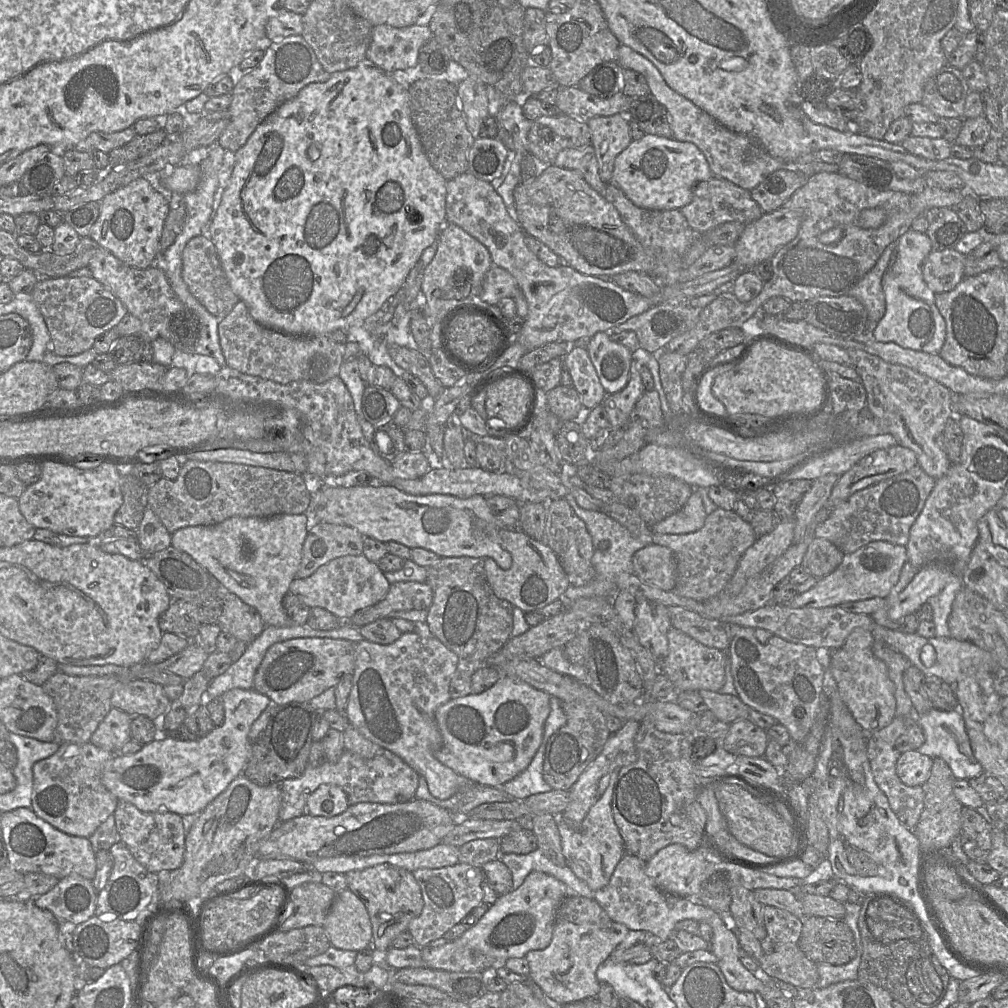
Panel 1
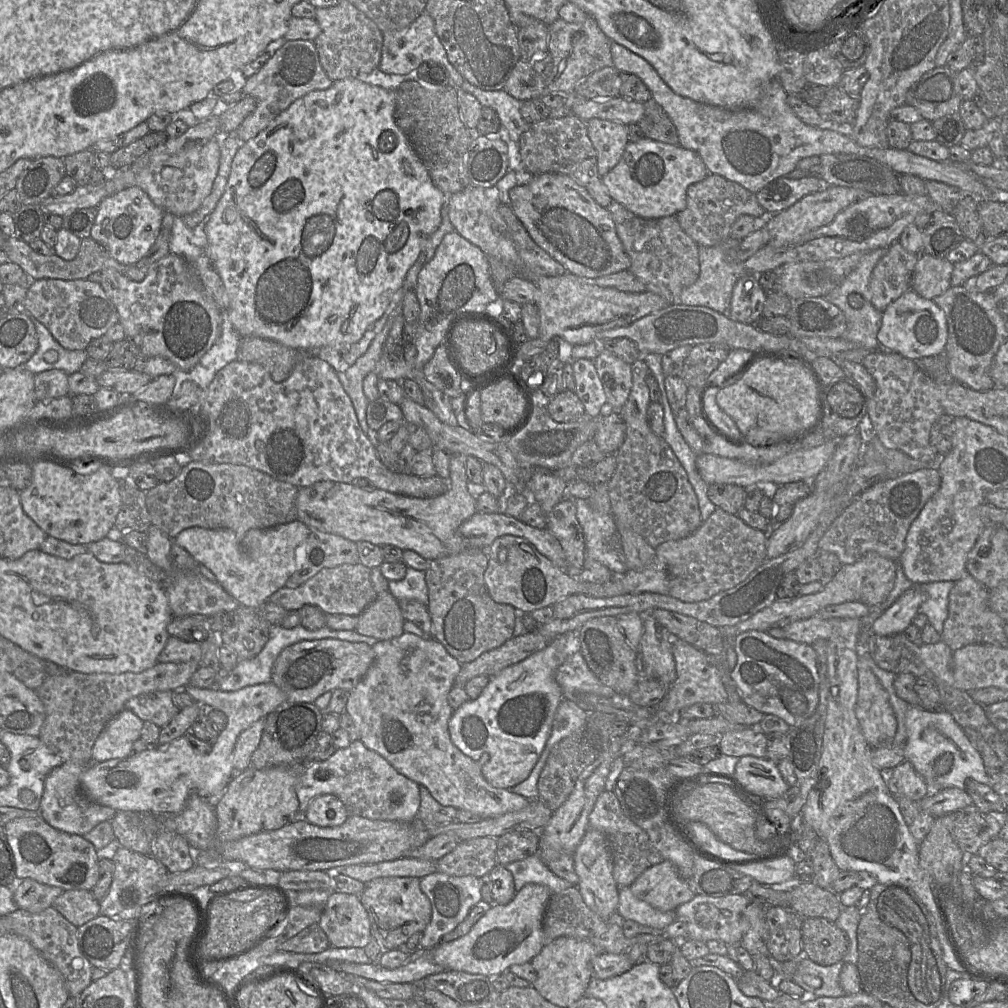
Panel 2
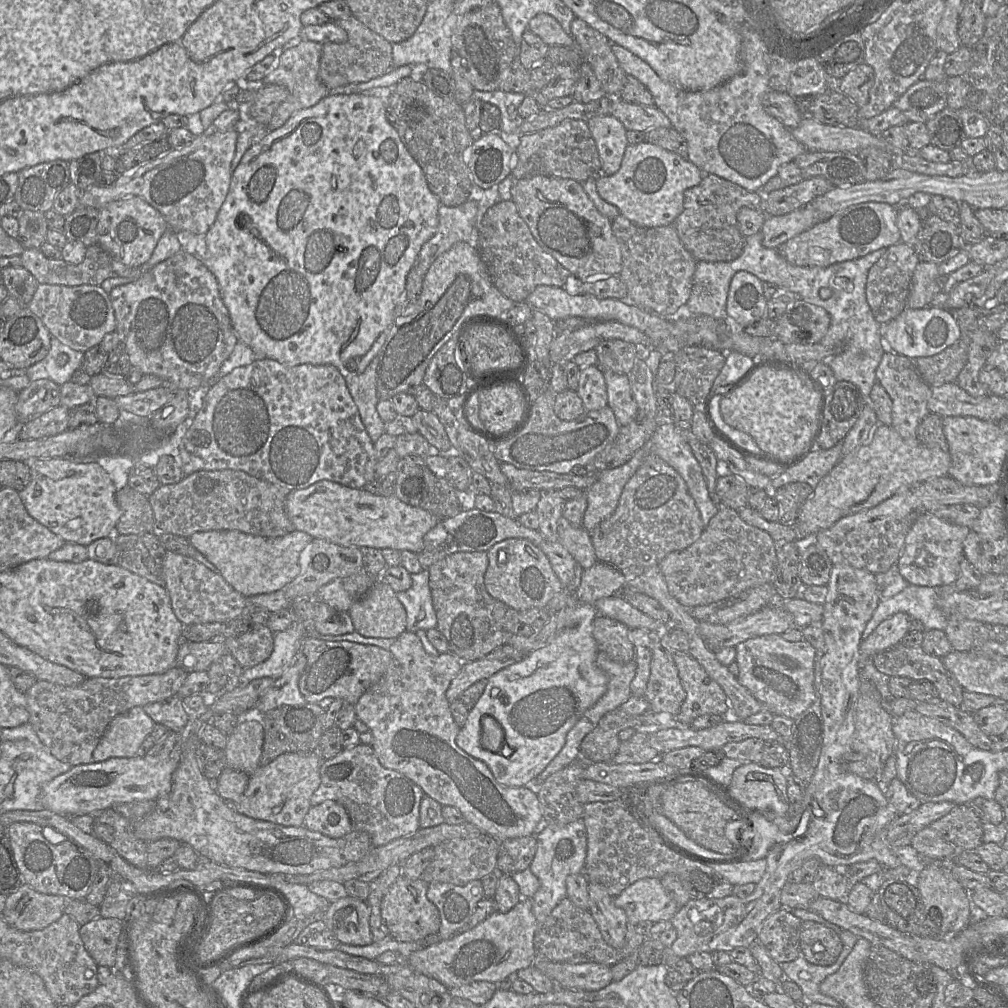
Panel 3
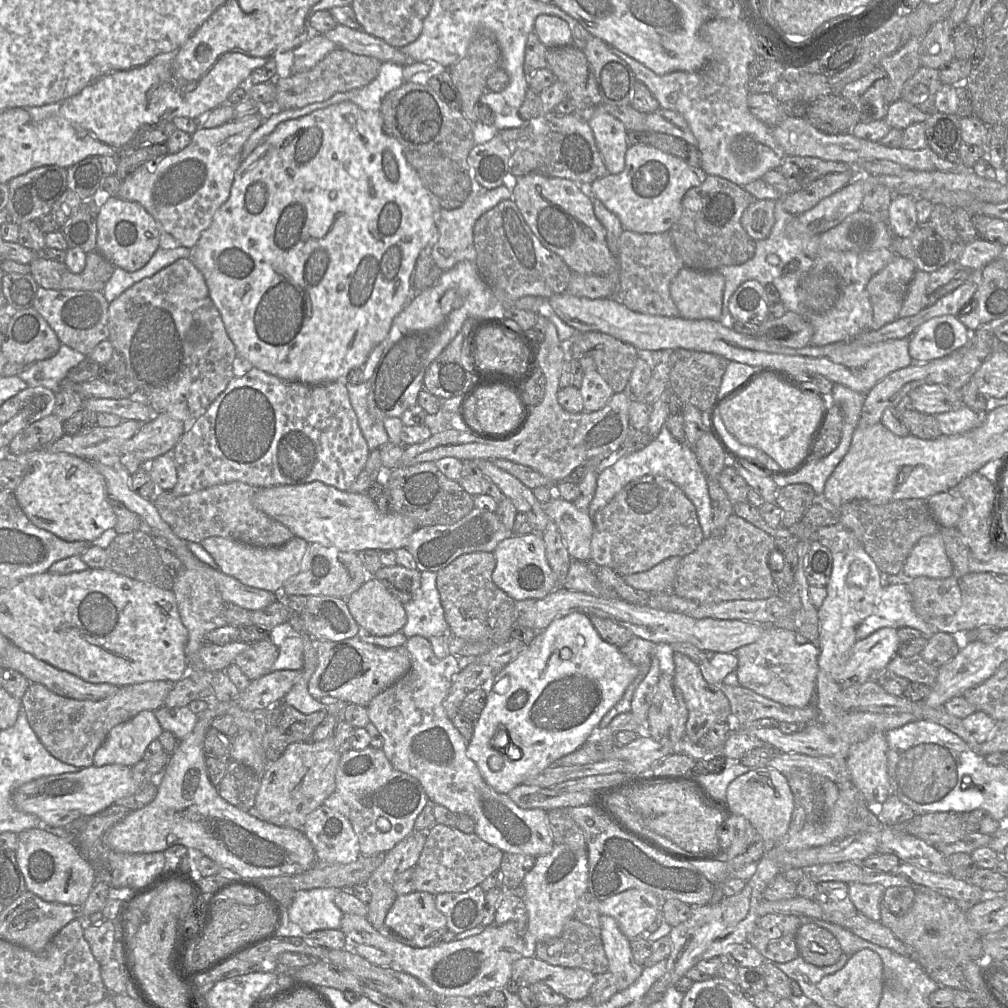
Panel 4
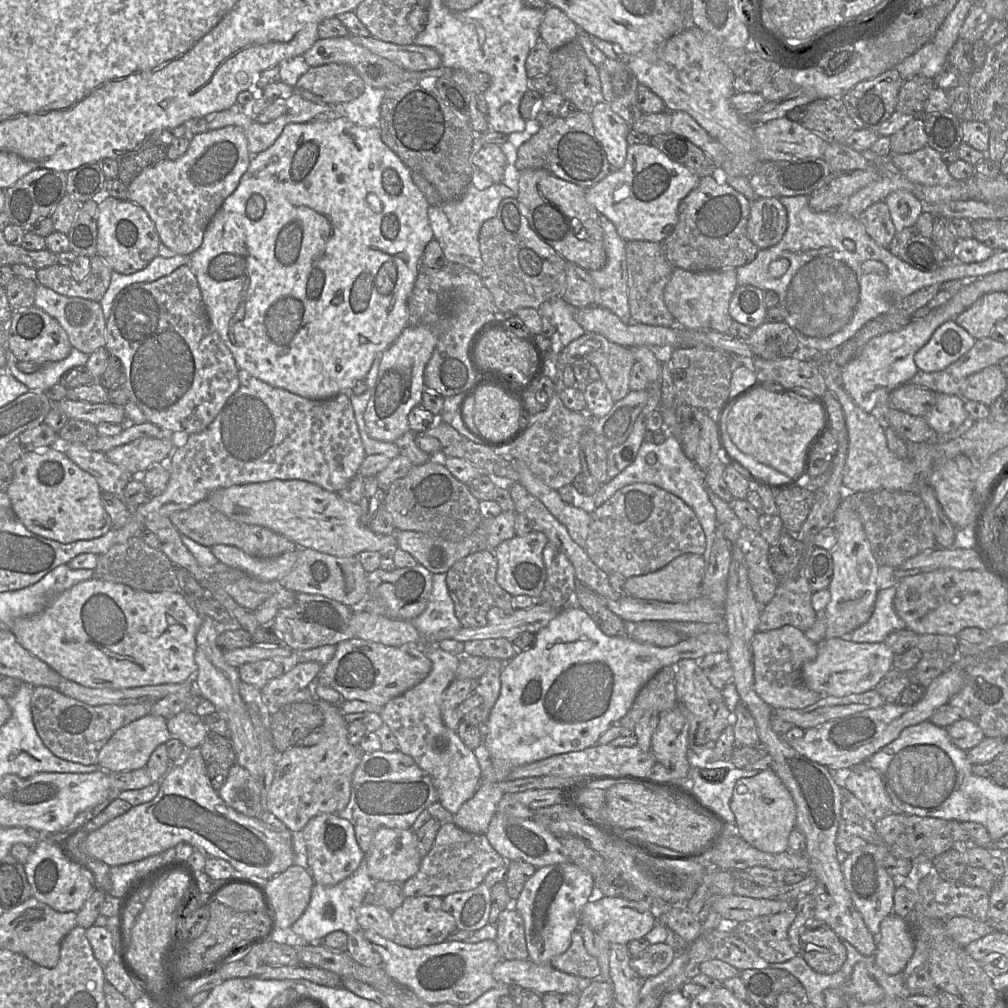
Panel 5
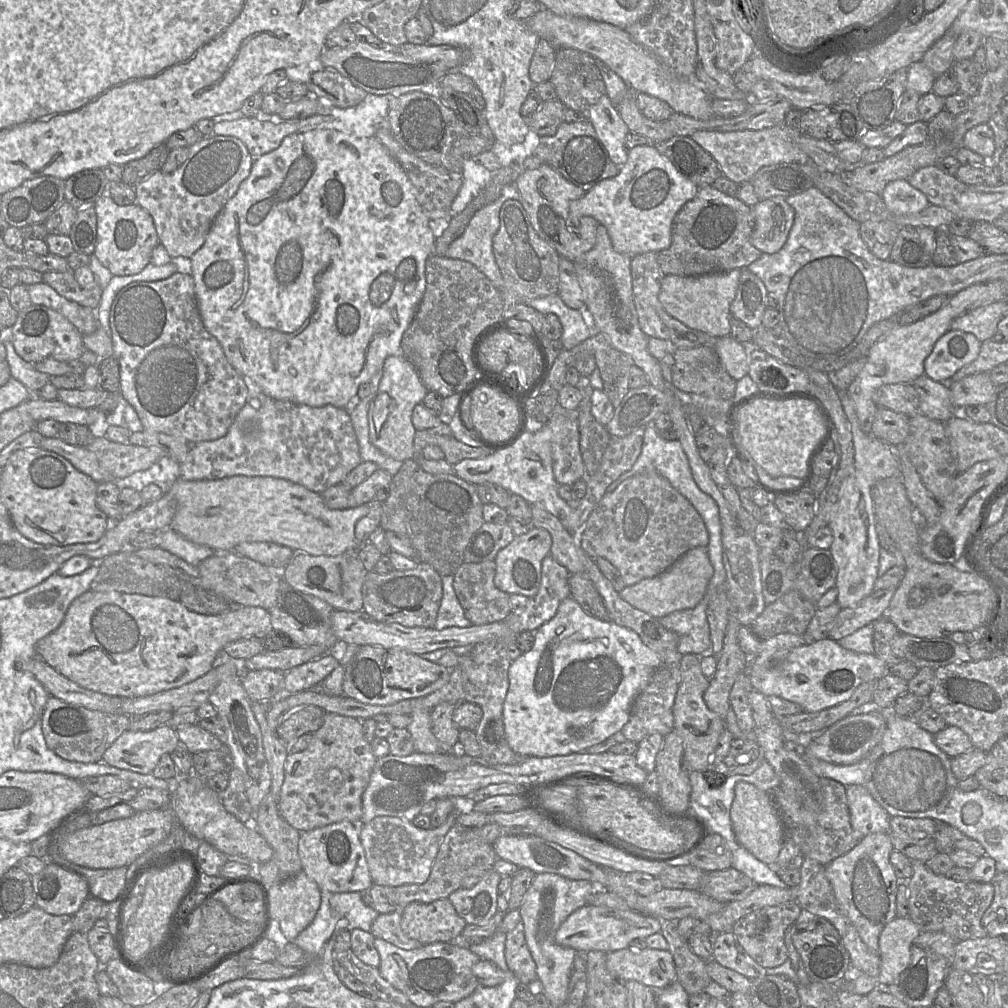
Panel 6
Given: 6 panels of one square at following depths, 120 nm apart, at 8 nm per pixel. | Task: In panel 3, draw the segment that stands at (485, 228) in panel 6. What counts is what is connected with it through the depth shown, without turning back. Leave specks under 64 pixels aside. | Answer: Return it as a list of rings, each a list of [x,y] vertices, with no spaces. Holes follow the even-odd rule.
[[[470,199],[455,207],[440,204],[438,229],[422,246],[414,265],[419,275],[424,277],[435,259],[458,242],[467,242],[470,245],[476,245],[477,248],[476,217],[478,210],[477,202]]]

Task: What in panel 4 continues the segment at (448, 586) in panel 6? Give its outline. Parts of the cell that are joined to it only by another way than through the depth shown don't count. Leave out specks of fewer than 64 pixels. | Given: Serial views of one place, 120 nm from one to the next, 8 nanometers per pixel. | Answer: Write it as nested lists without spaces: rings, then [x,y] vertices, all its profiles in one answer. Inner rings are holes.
[[[421,572],[421,587],[413,600],[404,604],[407,623],[401,631],[406,638],[415,635],[427,639],[433,636],[447,636],[450,632],[436,586],[436,572]]]

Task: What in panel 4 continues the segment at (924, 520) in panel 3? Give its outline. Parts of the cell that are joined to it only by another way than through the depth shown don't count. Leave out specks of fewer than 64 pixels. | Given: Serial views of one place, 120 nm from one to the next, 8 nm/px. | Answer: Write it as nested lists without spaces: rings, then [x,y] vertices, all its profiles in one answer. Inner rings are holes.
[[[940,527],[939,532],[933,535],[924,536],[915,544],[903,565],[902,573],[912,579],[920,576],[944,579],[949,578],[954,574],[952,562],[946,554],[940,534]]]

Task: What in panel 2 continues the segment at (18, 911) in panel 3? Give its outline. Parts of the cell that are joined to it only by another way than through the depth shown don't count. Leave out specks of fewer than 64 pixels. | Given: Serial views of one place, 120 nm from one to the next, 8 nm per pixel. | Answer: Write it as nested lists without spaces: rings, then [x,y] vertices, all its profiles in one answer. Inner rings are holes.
[[[31,878],[18,880],[13,888],[13,899],[19,909],[39,913],[52,906],[54,900],[62,894],[59,887],[37,882]]]

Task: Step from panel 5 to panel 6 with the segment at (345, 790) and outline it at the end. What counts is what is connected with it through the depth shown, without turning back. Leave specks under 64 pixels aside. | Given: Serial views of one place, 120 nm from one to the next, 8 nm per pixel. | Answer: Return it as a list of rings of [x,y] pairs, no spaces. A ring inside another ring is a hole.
[[[325,713],[322,726],[313,733],[308,747],[297,753],[289,753],[284,765],[284,781],[277,808],[280,816],[299,832],[306,832],[340,821],[360,824],[362,816],[362,795],[369,783],[376,762],[370,742],[365,740],[362,721],[334,713]]]

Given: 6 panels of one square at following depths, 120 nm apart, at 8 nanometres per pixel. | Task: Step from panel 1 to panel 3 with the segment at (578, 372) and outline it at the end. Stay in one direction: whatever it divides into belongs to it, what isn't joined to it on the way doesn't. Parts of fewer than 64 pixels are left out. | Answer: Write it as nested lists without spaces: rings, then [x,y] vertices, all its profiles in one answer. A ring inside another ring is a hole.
[[[598,365],[579,367],[579,383],[576,390],[585,411],[600,410],[607,406],[607,387],[603,371]]]

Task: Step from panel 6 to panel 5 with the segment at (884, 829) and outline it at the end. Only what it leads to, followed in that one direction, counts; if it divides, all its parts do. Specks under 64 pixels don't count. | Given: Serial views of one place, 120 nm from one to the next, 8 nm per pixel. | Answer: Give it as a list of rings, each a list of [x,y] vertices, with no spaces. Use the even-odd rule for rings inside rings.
[[[865,763],[852,769],[840,769],[834,773],[833,779],[861,801],[872,822],[876,823],[896,811],[880,774]]]

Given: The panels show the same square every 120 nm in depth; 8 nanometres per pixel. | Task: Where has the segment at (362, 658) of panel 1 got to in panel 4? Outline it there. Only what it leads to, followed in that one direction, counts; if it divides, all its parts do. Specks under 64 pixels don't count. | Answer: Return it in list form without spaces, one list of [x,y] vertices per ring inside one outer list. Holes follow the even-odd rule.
[[[415,635],[408,638],[404,646],[411,655],[410,670],[392,686],[376,695],[366,707],[370,723],[383,738],[382,751],[391,765],[396,770],[416,778],[432,803],[442,805],[458,815],[471,816],[475,821],[474,833],[504,853],[539,857],[551,852],[555,842],[548,824],[548,811],[541,808],[523,809],[513,802],[508,794],[497,792],[489,786],[476,763],[467,756],[468,742],[444,710],[444,700],[452,681],[461,671],[463,662],[451,654],[443,659],[437,658],[431,643],[423,636]]]

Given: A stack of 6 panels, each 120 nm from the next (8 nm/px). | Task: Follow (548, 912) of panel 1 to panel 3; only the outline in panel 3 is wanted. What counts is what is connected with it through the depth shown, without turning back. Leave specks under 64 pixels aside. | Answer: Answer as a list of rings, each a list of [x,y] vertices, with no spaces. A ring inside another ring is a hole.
[[[522,898],[509,912],[495,911],[473,929],[421,948],[404,959],[414,971],[440,981],[447,988],[474,981],[496,983],[533,965],[536,960],[534,936],[537,926],[531,898]]]

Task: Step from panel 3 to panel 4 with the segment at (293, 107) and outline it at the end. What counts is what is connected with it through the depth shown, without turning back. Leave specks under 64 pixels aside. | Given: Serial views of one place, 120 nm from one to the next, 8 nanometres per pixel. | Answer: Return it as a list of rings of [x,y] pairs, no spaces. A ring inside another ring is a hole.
[[[313,34],[306,42],[294,48],[294,63],[292,74],[307,71],[316,66],[331,51],[337,49],[337,45],[327,39],[323,34]]]

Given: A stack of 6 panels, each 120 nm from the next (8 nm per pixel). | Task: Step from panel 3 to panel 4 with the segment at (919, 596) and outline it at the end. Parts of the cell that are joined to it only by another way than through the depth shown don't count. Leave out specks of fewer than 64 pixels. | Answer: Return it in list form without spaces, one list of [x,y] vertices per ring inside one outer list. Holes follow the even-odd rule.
[[[906,584],[882,587],[874,611],[858,627],[856,639],[857,641],[865,639],[884,627],[895,629],[902,627],[914,628],[919,630],[926,638],[939,632],[937,628],[927,624],[916,614]]]

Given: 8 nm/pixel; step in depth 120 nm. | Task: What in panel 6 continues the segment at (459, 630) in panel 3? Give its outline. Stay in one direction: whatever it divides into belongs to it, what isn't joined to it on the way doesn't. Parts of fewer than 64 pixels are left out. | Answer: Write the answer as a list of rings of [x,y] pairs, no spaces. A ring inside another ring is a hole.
[[[494,560],[478,563],[462,563],[456,570],[453,588],[463,608],[465,617],[472,625],[483,625],[504,620],[511,612],[510,594],[499,590],[494,584],[496,565]]]

